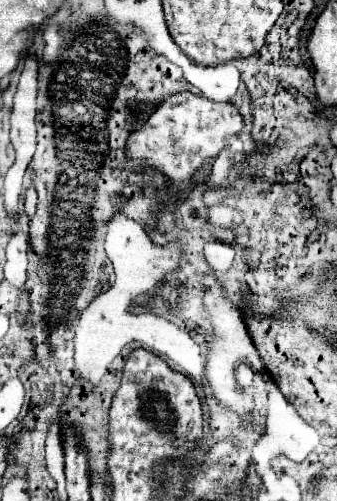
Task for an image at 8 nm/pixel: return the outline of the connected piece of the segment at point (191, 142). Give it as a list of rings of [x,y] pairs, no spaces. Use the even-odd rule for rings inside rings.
[[[181,91],[167,97],[155,113],[129,135],[125,157],[135,161],[137,167],[159,171],[167,179],[167,197],[175,199],[181,191],[193,185],[193,177],[201,171],[201,167],[211,163],[225,149],[225,139],[241,133],[243,125],[243,117],[233,103],[219,103],[189,91]]]

